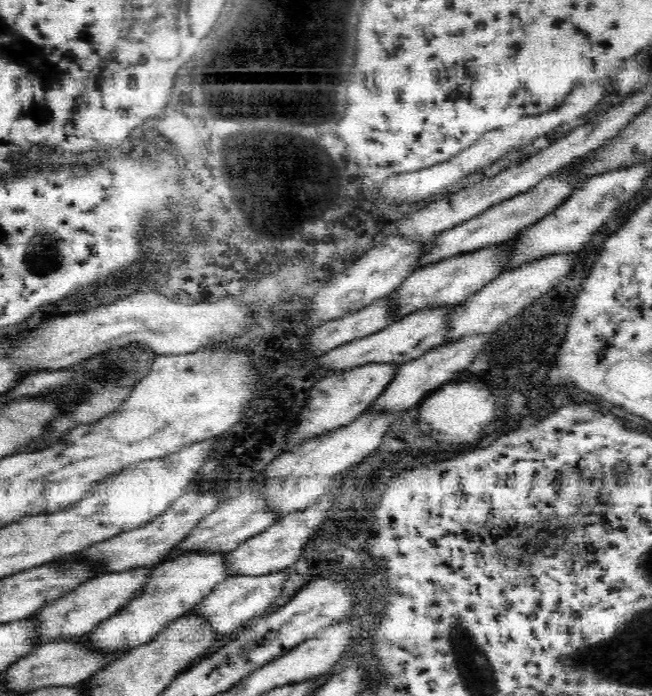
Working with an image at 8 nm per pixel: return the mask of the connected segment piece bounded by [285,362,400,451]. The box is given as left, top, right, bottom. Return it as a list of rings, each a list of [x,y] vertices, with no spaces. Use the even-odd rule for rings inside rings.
[[[366,362],[364,366],[342,370],[330,374],[319,380],[311,389],[303,409],[297,416],[297,426],[292,427],[285,436],[287,445],[285,450],[292,450],[302,446],[302,442],[326,434],[354,422],[360,414],[370,408],[371,404],[386,390],[389,382],[394,378],[400,364],[376,364]]]

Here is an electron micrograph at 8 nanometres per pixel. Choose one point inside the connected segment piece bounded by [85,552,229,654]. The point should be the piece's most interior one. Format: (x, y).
(174, 587)

